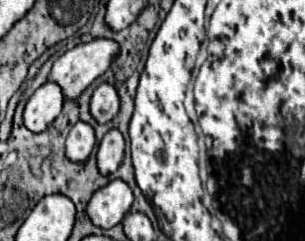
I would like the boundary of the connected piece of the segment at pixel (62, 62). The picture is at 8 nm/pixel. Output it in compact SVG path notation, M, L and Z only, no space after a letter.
M93 39L81 43L55 59L51 81L55 81L67 99L77 99L99 75L103 75L119 55L119 43L113 39Z

